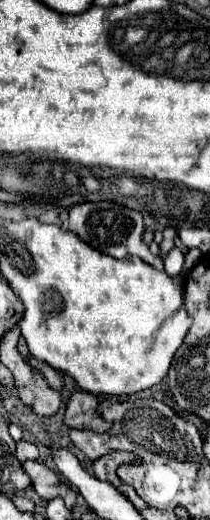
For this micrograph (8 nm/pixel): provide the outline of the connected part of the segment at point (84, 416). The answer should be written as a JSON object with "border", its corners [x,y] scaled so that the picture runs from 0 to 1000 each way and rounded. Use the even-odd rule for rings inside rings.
{"border":[[[357,752],[329,760],[319,794],[310,794],[310,817],[319,821],[443,821],[443,829],[510,825],[510,813],[462,794],[462,767],[405,752]]]}

